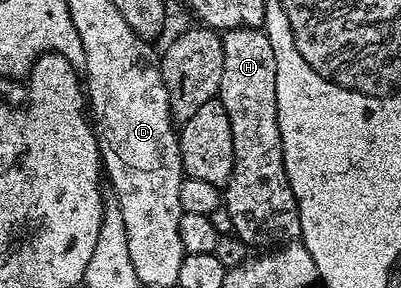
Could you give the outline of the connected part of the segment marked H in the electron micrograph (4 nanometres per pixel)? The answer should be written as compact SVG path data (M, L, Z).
M247 29L237 31L224 31L223 36L223 52L225 53L225 65L221 73L221 85L219 86L219 94L217 96L221 105L225 105L225 113L229 113L229 125L233 129L233 173L231 180L225 185L221 199L225 204L225 210L231 218L231 229L234 238L240 239L242 243L247 244L248 248L255 249L274 249L280 244L288 243L291 240L299 239L299 230L301 229L301 221L299 220L299 210L297 209L297 201L293 197L293 189L289 185L289 177L285 173L285 157L283 156L283 146L281 145L281 129L277 125L277 57L273 57L273 45L266 41L251 39L252 32Z

